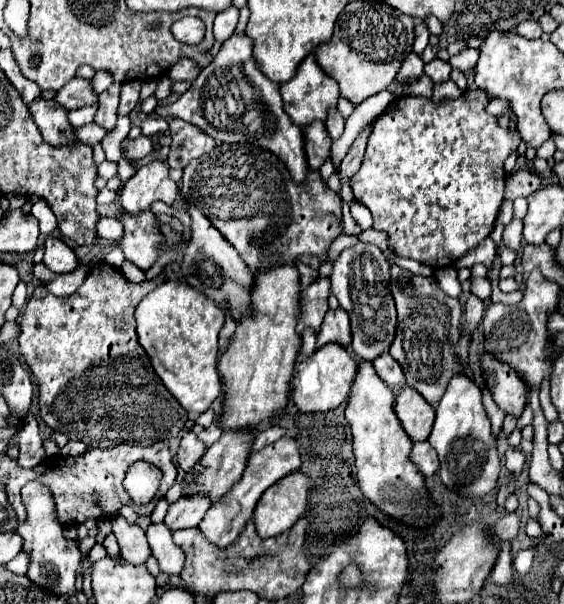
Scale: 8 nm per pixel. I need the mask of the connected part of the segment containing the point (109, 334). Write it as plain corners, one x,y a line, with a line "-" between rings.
98,263
74,295
56,297
46,285
34,289
32,297
44,295
44,299
30,297
26,303
18,343
20,355
40,387
40,417
52,431
104,449
122,443
152,445
176,437
184,429
186,409
166,391
136,339
134,309
152,283
130,283
108,263

